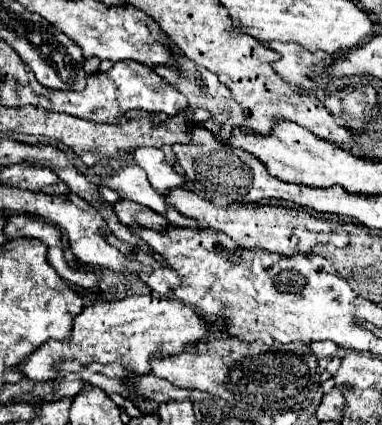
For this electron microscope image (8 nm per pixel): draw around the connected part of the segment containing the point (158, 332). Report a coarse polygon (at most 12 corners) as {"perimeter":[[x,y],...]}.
{"perimeter":[[170,298],[98,302],[74,318],[70,342],[28,356],[32,382],[54,364],[120,362],[148,374],[206,338],[210,326]]}

